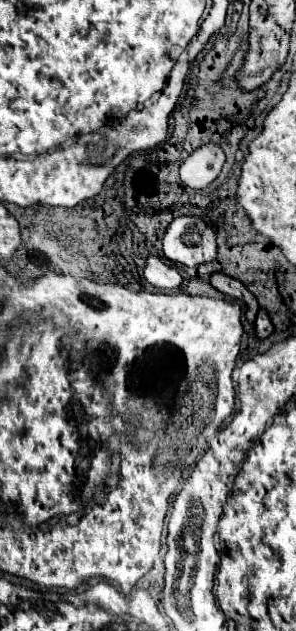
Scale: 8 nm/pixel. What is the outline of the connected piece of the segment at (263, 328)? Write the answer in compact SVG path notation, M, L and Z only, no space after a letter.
M264 310L258 312L256 322L254 322L254 328L256 328L256 336L258 338L266 338L268 334L272 334L274 328L272 328L272 322L270 322L270 318L268 318L268 314Z

